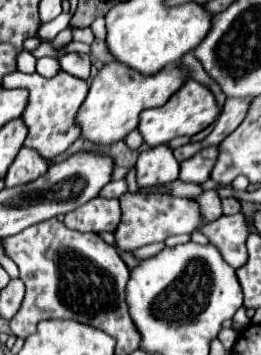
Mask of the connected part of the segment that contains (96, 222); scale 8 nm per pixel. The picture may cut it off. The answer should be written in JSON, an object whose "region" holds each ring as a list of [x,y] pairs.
{"region":[[[96,196],[78,210],[66,214],[64,224],[78,232],[114,232],[120,224],[122,208],[118,198]]]}

